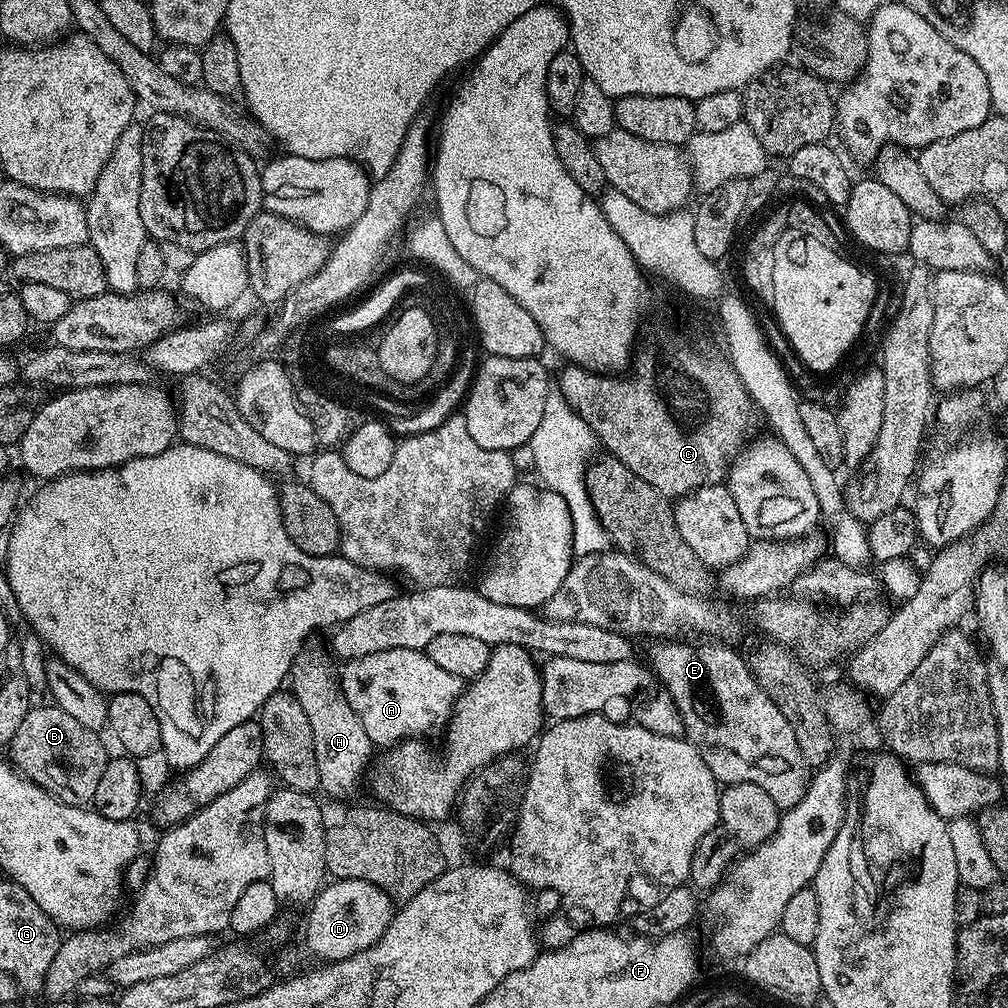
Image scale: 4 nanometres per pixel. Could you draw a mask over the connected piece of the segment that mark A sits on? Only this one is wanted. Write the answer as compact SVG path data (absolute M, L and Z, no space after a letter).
M415 648L406 650L378 650L378 654L366 654L343 665L338 679L350 702L350 710L358 714L358 722L373 745L391 746L401 740L420 738L423 732L447 725L452 708L466 687L465 681L454 674L441 670L430 662L427 651Z

